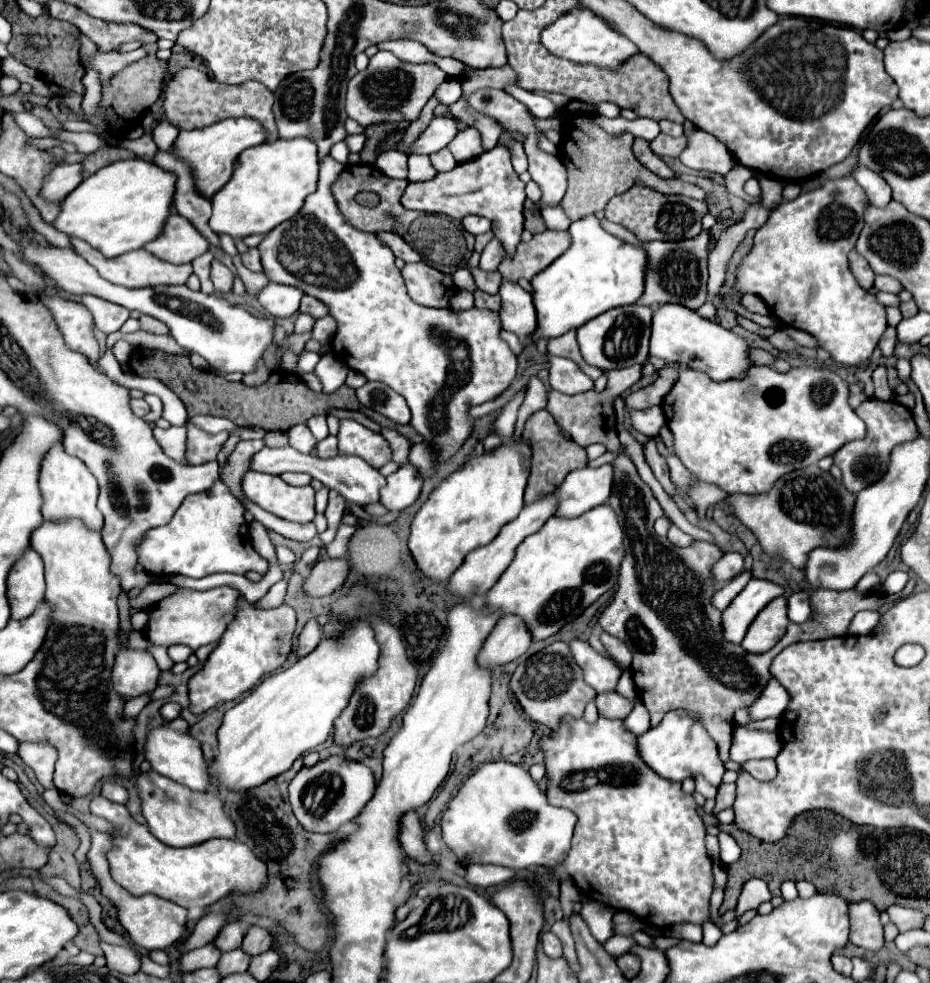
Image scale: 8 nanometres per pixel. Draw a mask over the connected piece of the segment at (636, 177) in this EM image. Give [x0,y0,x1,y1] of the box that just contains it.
[558,115,706,221]

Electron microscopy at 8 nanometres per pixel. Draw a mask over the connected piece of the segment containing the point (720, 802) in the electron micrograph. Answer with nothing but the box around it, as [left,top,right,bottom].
[714,783,736,815]

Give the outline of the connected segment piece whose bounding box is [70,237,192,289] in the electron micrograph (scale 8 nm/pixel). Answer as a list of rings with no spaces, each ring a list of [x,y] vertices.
[[[70,237],[70,243],[74,247],[74,251],[78,255],[82,255],[90,265],[96,267],[96,271],[108,279],[110,283],[116,283],[116,285],[122,285],[122,287],[130,287],[130,289],[136,289],[136,287],[154,287],[154,285],[182,285],[186,283],[186,279],[190,277],[192,273],[192,265],[172,265],[168,261],[162,261],[158,259],[156,255],[148,253],[146,249],[140,249],[140,251],[132,251],[132,253],[124,253],[120,257],[114,257],[114,259],[108,259],[108,257],[102,257],[100,251],[92,249],[86,241],[80,241],[78,237]]]

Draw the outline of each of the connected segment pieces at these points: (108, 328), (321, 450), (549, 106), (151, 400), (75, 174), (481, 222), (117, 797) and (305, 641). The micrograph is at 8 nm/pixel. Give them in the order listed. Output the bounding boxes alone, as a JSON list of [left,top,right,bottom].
[[82,295,130,333],[318,435,338,459],[506,87,556,119],[144,395,162,425],[42,163,82,201],[462,215,490,235],[102,781,128,805],[298,619,322,657]]

